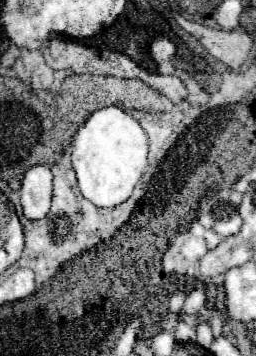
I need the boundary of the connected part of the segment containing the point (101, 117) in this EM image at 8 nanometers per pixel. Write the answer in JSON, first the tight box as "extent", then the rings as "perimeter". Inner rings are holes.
{"extent":[71,106,147,206],"perimeter":[[[117,106],[95,110],[73,138],[71,164],[83,198],[95,206],[117,206],[137,186],[147,164],[147,136],[139,122]]]}

